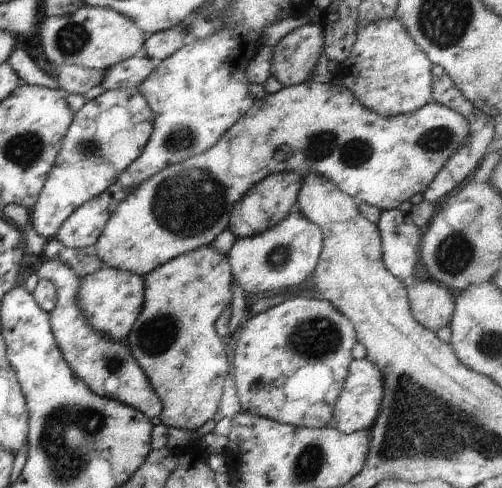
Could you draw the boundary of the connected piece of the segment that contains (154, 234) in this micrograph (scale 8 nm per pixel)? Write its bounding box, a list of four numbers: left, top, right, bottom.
[95,81,468,276]

